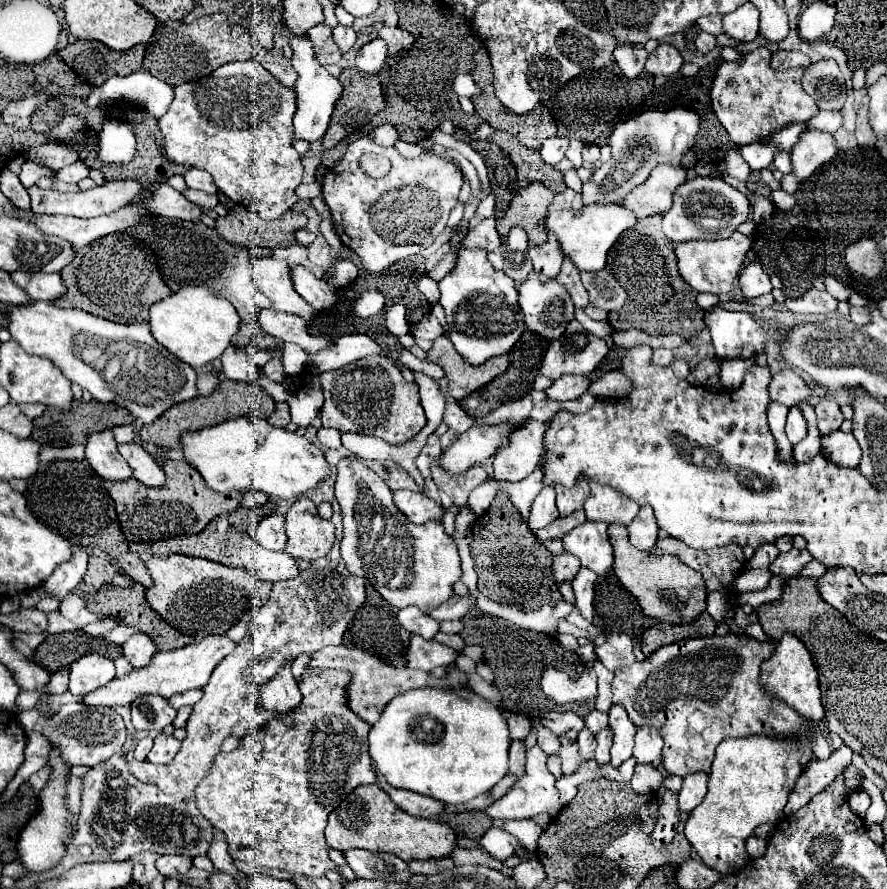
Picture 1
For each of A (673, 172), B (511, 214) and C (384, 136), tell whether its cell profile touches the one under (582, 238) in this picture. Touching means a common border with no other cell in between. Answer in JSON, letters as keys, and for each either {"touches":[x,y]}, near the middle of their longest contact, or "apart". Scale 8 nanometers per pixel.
{"A":{"touches":[630,209]},"B":{"touches":[546,217]},"C":"apart"}

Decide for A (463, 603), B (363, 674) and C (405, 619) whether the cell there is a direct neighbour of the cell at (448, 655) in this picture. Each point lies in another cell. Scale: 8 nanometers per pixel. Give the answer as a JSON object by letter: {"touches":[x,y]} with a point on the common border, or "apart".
{"A":"apart","B":{"touches":[417,669]},"C":{"touches":[422,637]}}

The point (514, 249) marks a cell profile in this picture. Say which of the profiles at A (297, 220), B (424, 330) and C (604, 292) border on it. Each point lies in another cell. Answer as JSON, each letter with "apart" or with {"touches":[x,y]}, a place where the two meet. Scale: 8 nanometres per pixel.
{"A":"apart","B":"apart","C":"apart"}

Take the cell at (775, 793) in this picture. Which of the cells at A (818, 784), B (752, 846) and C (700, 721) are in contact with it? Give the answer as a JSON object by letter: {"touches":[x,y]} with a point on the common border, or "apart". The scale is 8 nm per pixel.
{"A":{"touches":[795,784]},"B":{"touches":[745,846]},"C":{"touches":[750,735]}}

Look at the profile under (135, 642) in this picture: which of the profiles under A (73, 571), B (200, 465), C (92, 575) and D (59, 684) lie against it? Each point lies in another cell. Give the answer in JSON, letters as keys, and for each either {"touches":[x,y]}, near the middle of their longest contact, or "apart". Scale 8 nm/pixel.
{"A":"apart","B":"apart","C":"apart","D":"apart"}

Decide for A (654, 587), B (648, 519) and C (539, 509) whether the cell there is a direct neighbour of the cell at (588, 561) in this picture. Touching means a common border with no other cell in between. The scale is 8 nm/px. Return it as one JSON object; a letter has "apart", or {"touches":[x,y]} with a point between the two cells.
{"A":{"touches":[611,545]},"B":"apart","C":"apart"}

